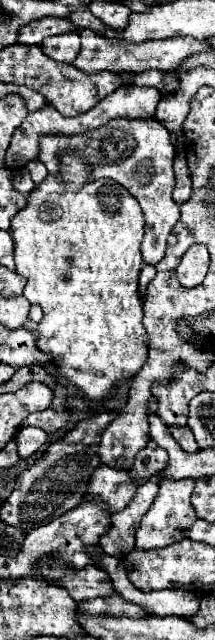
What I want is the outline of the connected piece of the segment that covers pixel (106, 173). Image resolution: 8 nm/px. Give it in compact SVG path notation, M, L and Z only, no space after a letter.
M111 120L109 124L85 132L81 136L73 136L71 146L41 146L39 160L45 164L47 158L57 160L61 152L71 152L81 156L89 166L89 176L111 178L127 188L131 196L137 198L145 216L145 236L141 244L143 260L147 264L157 264L165 256L167 236L173 234L173 226L179 222L179 206L173 202L171 192L175 186L175 146L171 144L169 130L153 120L141 120L137 124L129 124L129 120Z

